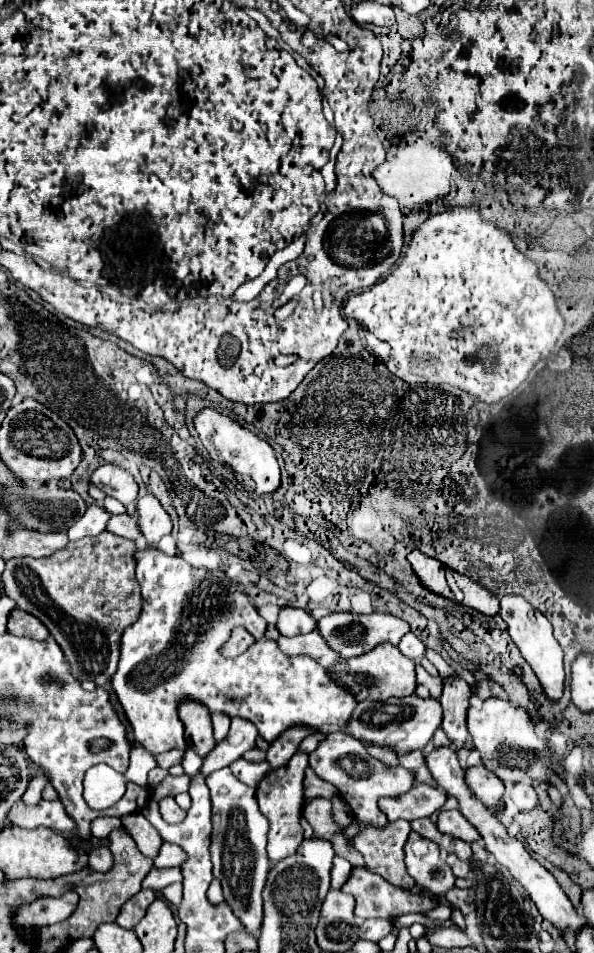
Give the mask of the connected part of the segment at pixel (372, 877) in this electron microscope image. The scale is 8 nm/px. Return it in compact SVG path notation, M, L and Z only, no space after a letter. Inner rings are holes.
M352 868L352 874L350 874L348 882L340 890L354 896L354 900L356 900L354 914L358 918L362 918L362 920L366 920L366 918L394 920L394 918L398 918L402 914L408 914L408 912L426 912L426 910L430 910L430 908L436 906L436 902L430 900L426 894L414 896L412 892L408 892L404 888L398 888L398 886L388 884L382 876L376 876L374 872L366 870L366 868Z

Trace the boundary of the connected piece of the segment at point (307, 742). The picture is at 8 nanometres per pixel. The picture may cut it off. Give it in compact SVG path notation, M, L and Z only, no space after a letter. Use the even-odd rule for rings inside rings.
M315 733L313 735L307 736L301 743L299 750L300 751L306 751L306 752L312 752L317 747L318 744L324 739L324 734L322 733Z

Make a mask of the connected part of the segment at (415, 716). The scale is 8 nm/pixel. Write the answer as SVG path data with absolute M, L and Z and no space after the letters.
M406 696L406 698L390 698L380 704L358 702L350 716L350 724L346 724L342 732L366 744L388 746L396 756L404 756L412 750L422 750L436 732L436 728L440 728L440 724L442 724L442 708L438 700Z

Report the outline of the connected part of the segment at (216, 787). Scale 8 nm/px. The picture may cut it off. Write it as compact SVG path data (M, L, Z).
M229 766L212 772L206 778L206 784L210 788L214 824L214 840L210 842L210 860L214 866L212 874L220 880L224 900L230 904L238 920L242 920L244 930L258 936L262 926L262 888L266 886L266 876L272 868L270 858L266 856L268 820L258 810L256 788L248 788L240 780L234 780Z

